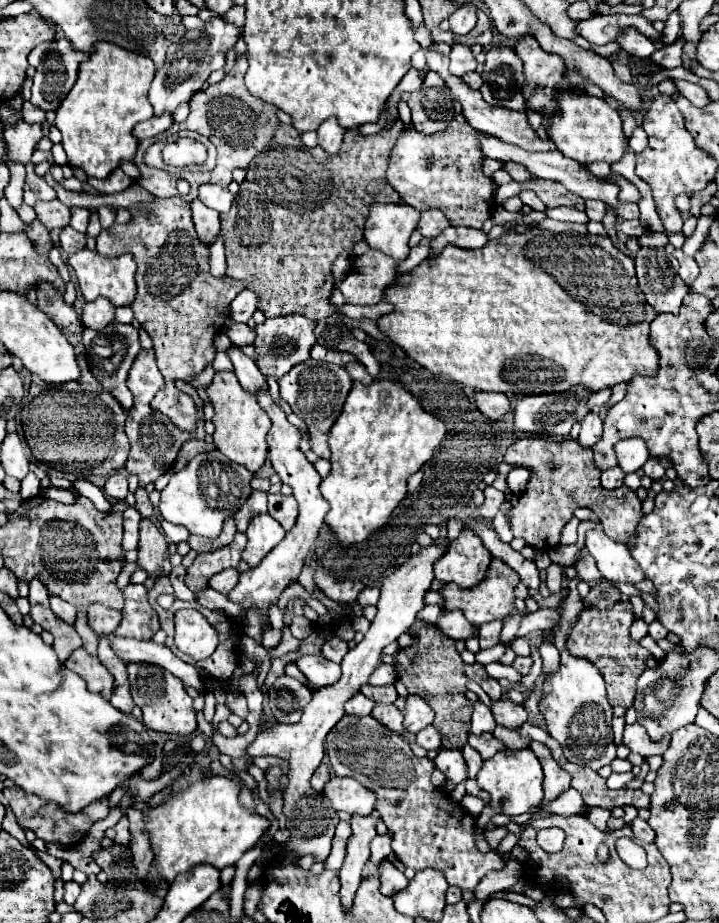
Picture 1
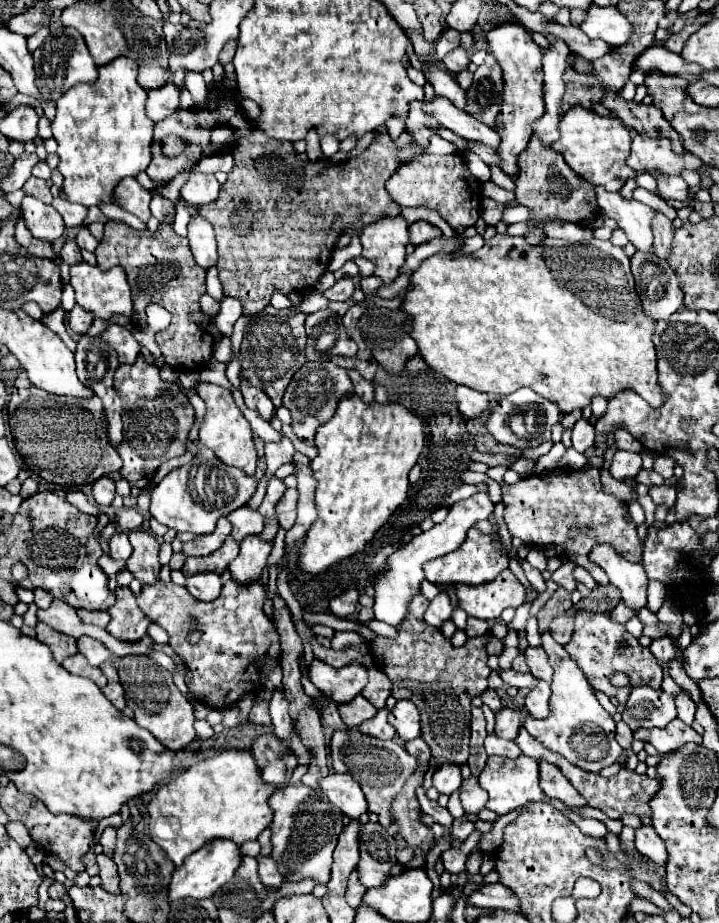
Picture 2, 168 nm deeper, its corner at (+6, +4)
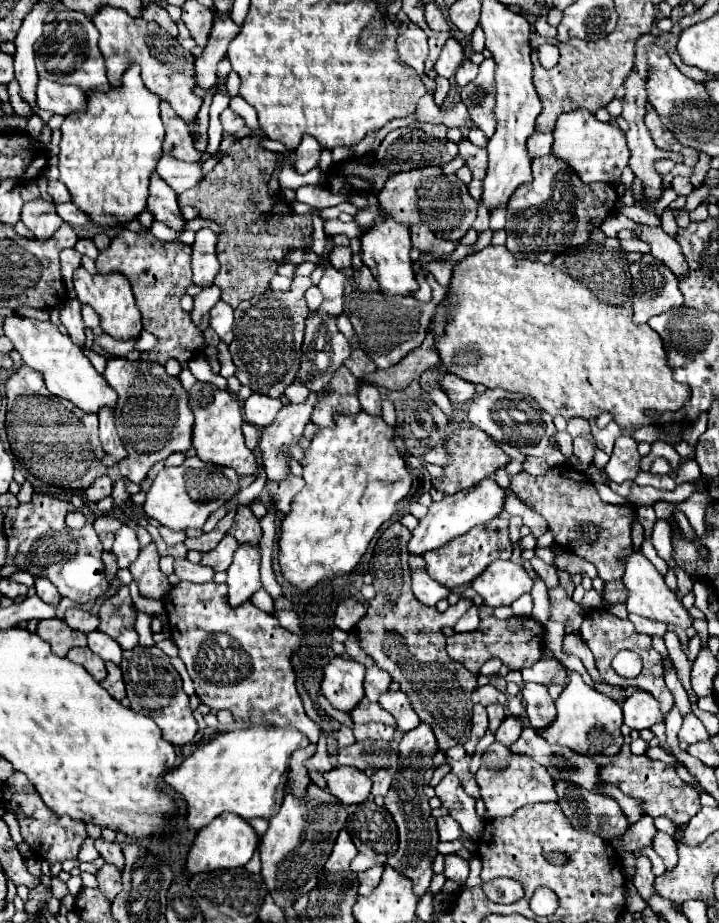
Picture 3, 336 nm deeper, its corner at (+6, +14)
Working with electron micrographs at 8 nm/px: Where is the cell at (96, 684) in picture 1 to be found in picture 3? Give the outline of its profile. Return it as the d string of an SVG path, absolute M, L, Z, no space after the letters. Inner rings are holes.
M72 648L66 658L70 658L72 662L76 662L76 664L80 664L80 666L84 666L84 668L92 674L92 678L94 678L96 682L102 682L102 680L106 678L104 662L102 662L90 648Z

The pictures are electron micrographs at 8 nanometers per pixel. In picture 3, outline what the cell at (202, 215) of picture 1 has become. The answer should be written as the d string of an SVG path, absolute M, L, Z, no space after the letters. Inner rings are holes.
M208 228L196 232L196 242L192 246L192 272L194 272L192 280L200 288L212 286L218 274L216 234Z

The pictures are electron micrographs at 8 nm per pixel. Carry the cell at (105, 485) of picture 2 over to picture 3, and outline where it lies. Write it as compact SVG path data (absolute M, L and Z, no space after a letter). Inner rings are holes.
M100 476L88 490L84 490L86 502L100 502L102 498L110 496L112 492L112 480L108 476Z

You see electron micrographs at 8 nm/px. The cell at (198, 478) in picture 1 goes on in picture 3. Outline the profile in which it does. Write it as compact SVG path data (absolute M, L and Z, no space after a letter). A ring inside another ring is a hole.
M196 456L186 458L182 466L164 468L152 482L150 490L146 492L144 512L158 520L162 526L172 530L186 530L186 528L202 528L208 516L232 500L240 486L240 476L234 470L226 470L220 466L208 466L200 462Z

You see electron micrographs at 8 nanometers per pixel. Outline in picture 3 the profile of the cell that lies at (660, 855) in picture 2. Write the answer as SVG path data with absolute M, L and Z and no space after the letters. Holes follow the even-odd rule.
M658 832L656 838L654 838L654 850L662 858L666 870L672 870L676 866L676 862L678 862L678 848L676 848L676 842L672 840L672 836L668 836L664 832Z

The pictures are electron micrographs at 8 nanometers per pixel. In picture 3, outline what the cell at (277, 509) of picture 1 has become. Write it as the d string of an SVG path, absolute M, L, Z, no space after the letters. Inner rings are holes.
M290 474L280 482L268 482L266 488L268 488L268 494L272 496L272 504L274 504L276 512L288 514L292 498L296 496L296 492L300 492L304 488L304 480Z

